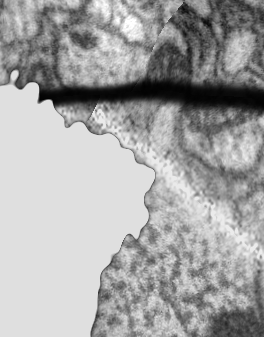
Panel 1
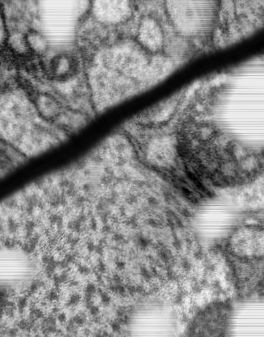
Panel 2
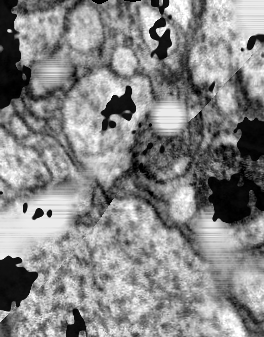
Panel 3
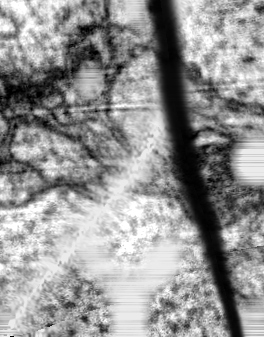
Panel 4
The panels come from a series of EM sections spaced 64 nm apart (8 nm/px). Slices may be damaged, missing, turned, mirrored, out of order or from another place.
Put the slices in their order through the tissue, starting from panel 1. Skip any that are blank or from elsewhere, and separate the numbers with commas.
1, 2, 3, 4

